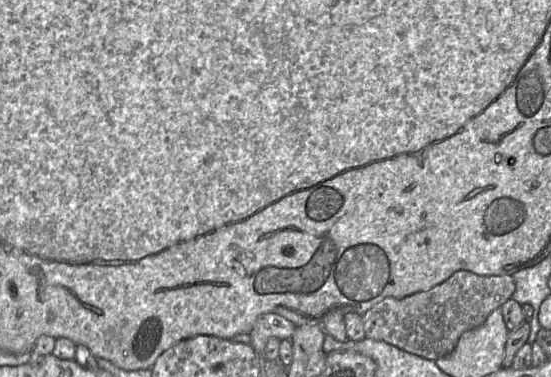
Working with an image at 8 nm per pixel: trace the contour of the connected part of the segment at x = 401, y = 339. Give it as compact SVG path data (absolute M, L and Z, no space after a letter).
M459 270L427 291L417 292L404 298L385 298L374 305L362 315L365 336L385 341L406 352L435 361L451 353L464 332L483 324L492 311L500 308L512 297L515 288L512 275L481 276Z

